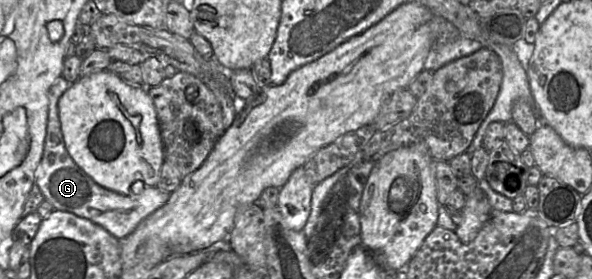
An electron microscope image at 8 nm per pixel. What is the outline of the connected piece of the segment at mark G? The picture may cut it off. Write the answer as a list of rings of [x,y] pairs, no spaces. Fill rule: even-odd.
[[[61,75],[49,90],[46,137],[43,155],[35,172],[35,184],[40,188],[44,199],[55,210],[70,212],[88,219],[103,227],[115,238],[123,240],[144,219],[163,206],[168,201],[170,193],[156,186],[147,187],[143,182],[136,181],[131,186],[131,192],[135,194],[122,195],[98,185],[74,162],[65,147],[58,113],[58,101],[70,85],[71,83]]]

